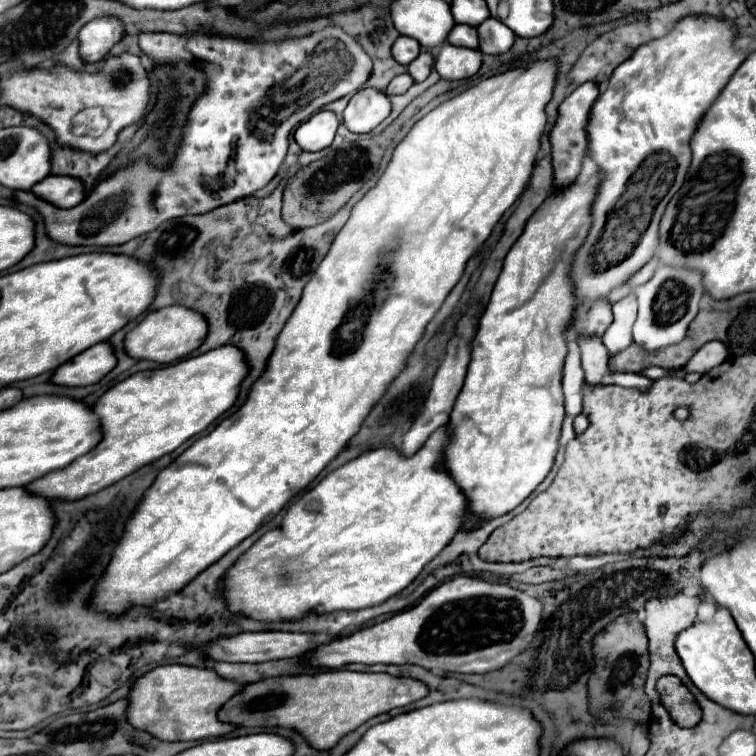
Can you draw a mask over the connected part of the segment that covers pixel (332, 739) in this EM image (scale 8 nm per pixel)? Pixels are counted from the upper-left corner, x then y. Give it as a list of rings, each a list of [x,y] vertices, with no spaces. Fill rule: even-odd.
[[[322,671],[314,675],[272,677],[252,685],[244,685],[218,711],[218,719],[236,727],[290,727],[298,731],[314,749],[330,749],[344,735],[366,723],[368,719],[388,713],[394,707],[410,705],[428,693],[426,685],[386,673],[356,671]]]

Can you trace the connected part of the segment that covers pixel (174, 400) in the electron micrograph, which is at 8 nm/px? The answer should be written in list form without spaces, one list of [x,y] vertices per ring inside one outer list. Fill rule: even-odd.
[[[236,347],[212,349],[168,367],[130,375],[92,405],[96,415],[100,415],[100,427],[104,427],[104,439],[96,445],[96,451],[82,455],[64,471],[50,471],[44,479],[36,479],[24,489],[48,501],[76,501],[110,487],[136,469],[172,453],[192,435],[202,433],[236,403],[244,375],[248,375],[248,365],[244,363],[244,353]]]

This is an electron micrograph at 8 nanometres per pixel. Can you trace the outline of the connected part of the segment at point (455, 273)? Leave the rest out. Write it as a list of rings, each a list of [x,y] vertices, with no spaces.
[[[542,59],[542,61],[534,61],[528,65],[516,67],[516,69],[508,69],[504,73],[482,79],[478,85],[440,103],[436,109],[432,109],[428,115],[424,115],[420,121],[414,123],[414,127],[408,131],[408,135],[396,145],[392,159],[390,159],[388,167],[384,169],[382,177],[378,179],[378,183],[354,205],[350,219],[340,229],[340,233],[334,237],[330,251],[322,259],[322,263],[316,269],[316,273],[312,275],[312,279],[306,283],[300,303],[296,305],[296,311],[292,311],[292,315],[288,317],[288,323],[282,327],[280,337],[276,339],[276,347],[274,347],[272,355],[268,357],[268,367],[264,369],[264,375],[260,375],[260,379],[256,379],[256,383],[252,383],[244,405],[240,405],[236,409],[236,413],[232,413],[230,417],[222,419],[214,427],[212,433],[200,437],[174,463],[170,463],[166,469],[162,469],[158,473],[156,481],[152,483],[152,487],[146,491],[142,503],[138,505],[138,509],[126,523],[124,535],[112,555],[108,569],[104,571],[104,577],[98,581],[98,587],[94,591],[96,597],[92,603],[96,609],[108,611],[108,613],[120,613],[120,611],[126,611],[128,607],[132,607],[132,603],[134,605],[154,605],[156,601],[162,601],[162,599],[170,597],[172,593],[178,593],[200,571],[204,571],[212,563],[216,563],[224,553],[228,553],[240,541],[250,537],[260,525],[274,519],[280,513],[280,509],[294,495],[298,495],[302,489],[306,489],[320,475],[320,471],[348,445],[348,441],[358,433],[360,425],[364,423],[364,419],[368,417],[372,407],[382,399],[382,395],[386,393],[390,383],[404,371],[408,357],[412,355],[416,343],[424,335],[426,325],[438,313],[438,309],[442,307],[442,303],[448,297],[448,293],[452,291],[452,287],[460,281],[468,259],[478,253],[478,249],[490,237],[490,233],[492,233],[494,225],[498,223],[498,219],[502,217],[502,213],[506,209],[510,209],[512,203],[524,191],[524,187],[530,179],[532,167],[534,167],[536,153],[540,149],[540,137],[546,127],[546,119],[548,119],[546,105],[552,99],[556,73],[558,73],[556,59]]]

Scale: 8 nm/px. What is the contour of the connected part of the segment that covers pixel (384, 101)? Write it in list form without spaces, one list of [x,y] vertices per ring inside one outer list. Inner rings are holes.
[[[360,89],[344,109],[344,125],[352,133],[370,133],[390,115],[390,99],[378,89]]]

